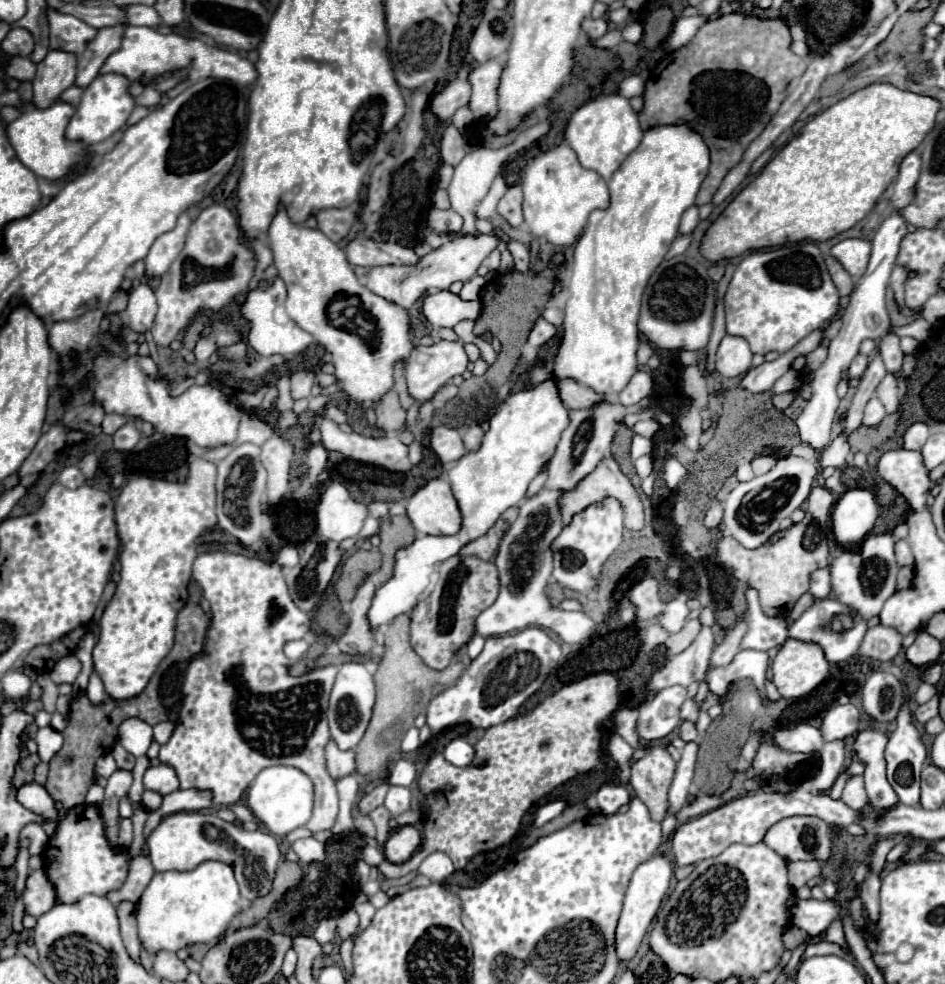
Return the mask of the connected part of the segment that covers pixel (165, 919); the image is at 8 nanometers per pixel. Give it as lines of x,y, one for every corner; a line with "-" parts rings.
205,861
193,871
155,873
137,903
137,925
141,947
157,955
159,951
179,951
191,943
213,943
225,933
231,919
241,911
241,895
233,877
233,867
219,861

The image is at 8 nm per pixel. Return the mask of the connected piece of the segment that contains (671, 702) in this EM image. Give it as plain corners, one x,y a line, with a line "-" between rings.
675,685
659,691
653,701
645,701
639,707
639,737
645,741
665,739
681,723
679,707
685,697
687,691

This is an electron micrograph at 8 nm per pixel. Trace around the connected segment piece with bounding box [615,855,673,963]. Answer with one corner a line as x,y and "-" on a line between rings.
653,855
649,861
645,861
643,865
639,865
631,877
629,889
625,893
625,901
623,901
623,911
615,929
615,947
617,947
617,959
619,963
627,963
635,957
639,943
643,941
653,917
659,911
661,899
665,897
669,883
671,883
671,875
673,875
673,867
669,863
669,859
665,855

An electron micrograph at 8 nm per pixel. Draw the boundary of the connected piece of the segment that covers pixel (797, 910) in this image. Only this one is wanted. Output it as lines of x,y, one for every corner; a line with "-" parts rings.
793,897
789,917
795,927
799,927
810,936
817,936
825,931
835,919
841,917
841,905
835,899
801,901
801,899

